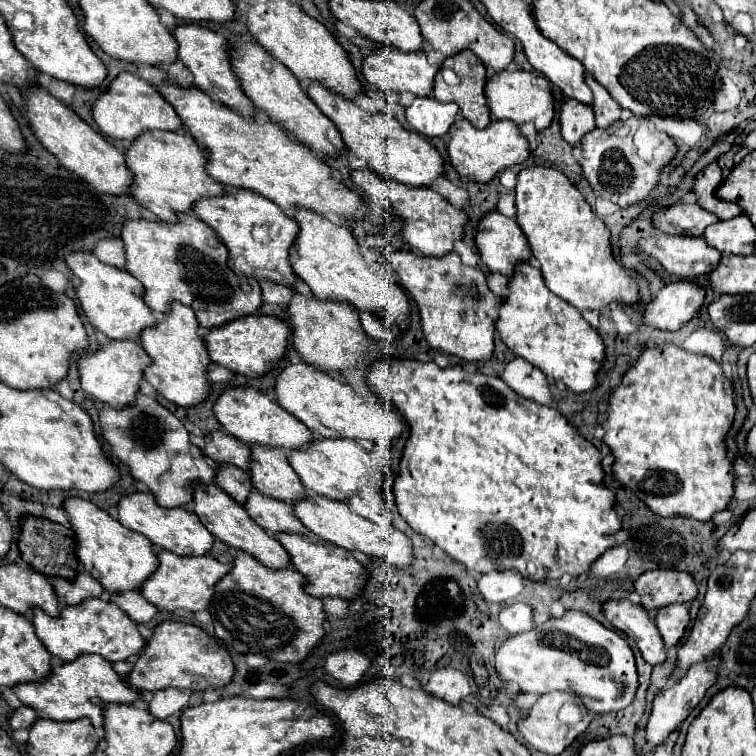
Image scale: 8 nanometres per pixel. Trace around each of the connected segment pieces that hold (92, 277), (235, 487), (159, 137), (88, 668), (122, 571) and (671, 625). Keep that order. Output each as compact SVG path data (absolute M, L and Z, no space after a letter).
M75 253L67 257L67 265L75 273L75 277L81 281L77 285L77 297L81 301L83 313L87 315L89 323L93 323L109 339L137 341L143 329L153 327L157 323L157 319L153 317L153 311L143 301L143 295L145 295L143 285L131 273L101 263L93 253L91 255Z
M219 465L217 471L217 485L229 493L239 505L243 505L249 497L249 493L253 491L253 483L249 479L249 473L235 467L235 465Z
M147 131L131 143L129 151L125 153L125 161L135 175L135 185L131 187L133 199L139 201L141 207L153 211L165 223L175 223L177 213L189 213L203 197L227 193L227 187L217 183L205 171L207 151L191 135Z
M85 655L83 659L75 659L75 663L65 663L55 667L51 677L45 683L21 683L13 687L15 695L29 707L35 707L41 715L47 715L53 721L75 721L87 717L93 721L95 733L103 735L103 711L91 699L101 699L103 703L135 703L139 693L123 683L123 679L113 671L113 665L103 661L99 655Z
M77 497L67 499L65 511L69 513L71 529L75 531L77 557L83 569L89 575L93 575L111 595L117 595L123 591L139 591L141 583L149 575L153 575L153 571L157 571L157 565L159 565L157 551L153 543L145 539L145 535L125 529L117 519L113 519L95 503L85 499L77 499Z
M679 603L665 607L663 611L657 611L655 623L665 641L665 649L671 649L673 645L679 643L679 639L683 637L689 625L689 609L687 605L679 605Z

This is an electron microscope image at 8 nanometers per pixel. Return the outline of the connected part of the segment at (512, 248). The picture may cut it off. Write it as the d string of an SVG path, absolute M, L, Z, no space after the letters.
M497 211L485 215L483 229L477 231L475 243L483 263L507 279L513 275L517 265L531 259L529 243L517 221Z

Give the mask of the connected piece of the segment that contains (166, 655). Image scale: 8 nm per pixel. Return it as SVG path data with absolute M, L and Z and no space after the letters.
M163 621L153 637L147 641L145 651L135 663L135 669L129 675L129 683L135 689L159 691L159 689L187 689L187 691L205 691L207 687L221 689L231 683L235 675L235 665L223 643L209 637L203 629L195 625L185 625L177 621Z

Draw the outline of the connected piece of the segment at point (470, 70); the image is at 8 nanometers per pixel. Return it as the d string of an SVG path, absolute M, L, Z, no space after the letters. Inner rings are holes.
M465 51L463 55L447 57L447 59L443 61L440 71L441 73L437 73L437 77L435 77L433 97L435 97L437 101L441 101L441 103L457 103L459 109L461 109L461 115L463 115L467 121L471 121L477 129L487 127L487 125L491 123L491 113L487 113L487 99L485 99L487 71L485 71L483 61L481 61L477 55L471 55L471 51ZM460 79L461 83L459 83ZM454 85L455 87L451 87Z

